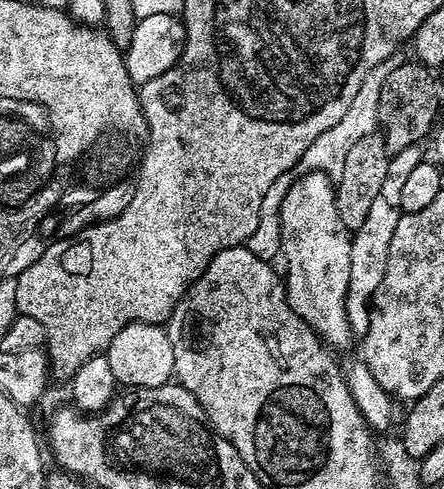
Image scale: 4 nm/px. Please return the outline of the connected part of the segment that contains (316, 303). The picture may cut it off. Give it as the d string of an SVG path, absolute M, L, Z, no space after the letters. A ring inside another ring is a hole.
M323 173L296 176L279 208L279 222L281 257L287 260L285 288L289 307L324 342L330 343L336 350L349 348L353 334L349 327L349 315L345 315L345 291L349 291L352 234L345 223L341 223L341 215L337 215L332 178Z

